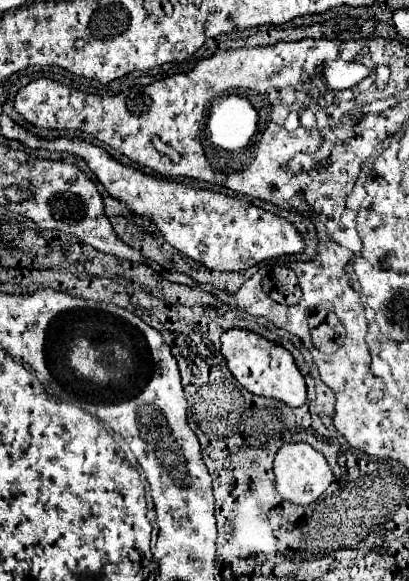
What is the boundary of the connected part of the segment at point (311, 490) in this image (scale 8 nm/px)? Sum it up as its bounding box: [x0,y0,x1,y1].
[274,442,334,504]

